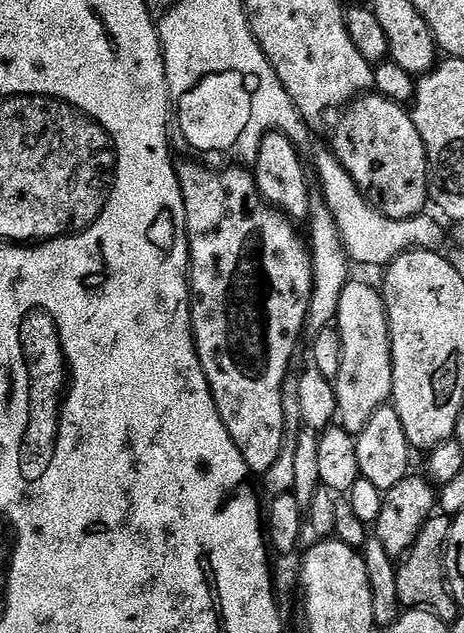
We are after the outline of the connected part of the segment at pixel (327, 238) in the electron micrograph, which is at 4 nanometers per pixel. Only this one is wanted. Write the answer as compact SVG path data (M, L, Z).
M311 191L309 198L310 236L308 249L312 257L312 292L305 329L309 337L315 337L323 329L329 327L336 319L340 296L350 281L350 259L341 244L333 216L326 206L321 191Z

